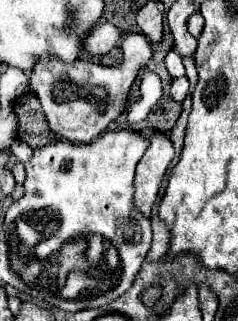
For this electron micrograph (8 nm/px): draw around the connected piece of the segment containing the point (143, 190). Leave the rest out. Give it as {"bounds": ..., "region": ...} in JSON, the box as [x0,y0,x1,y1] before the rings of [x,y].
{"bounds":[134,133,174,217],"region":[[[156,133],[150,139],[148,151],[144,153],[142,161],[136,167],[136,179],[134,179],[134,189],[136,189],[134,201],[144,217],[150,217],[162,177],[172,159],[174,159],[172,141],[164,133]]]}

